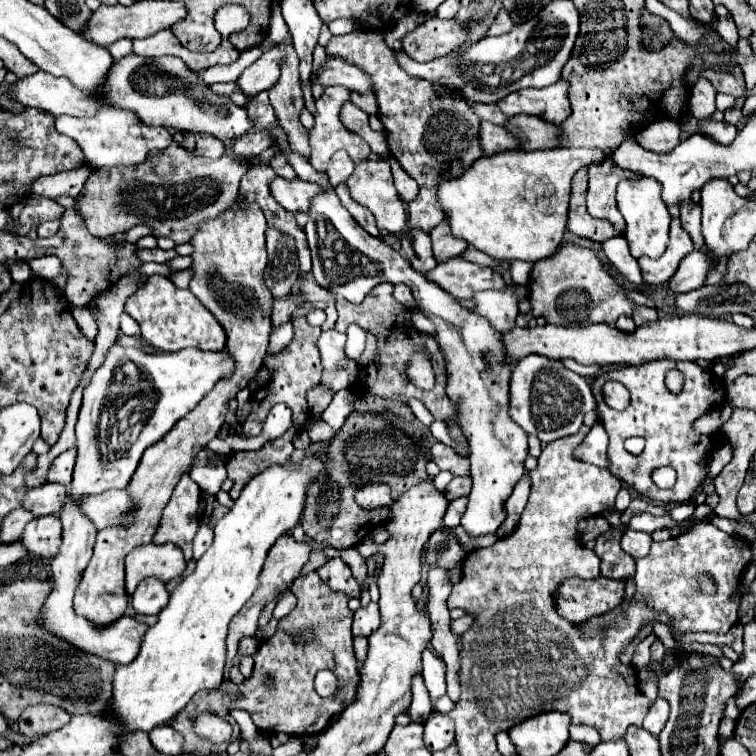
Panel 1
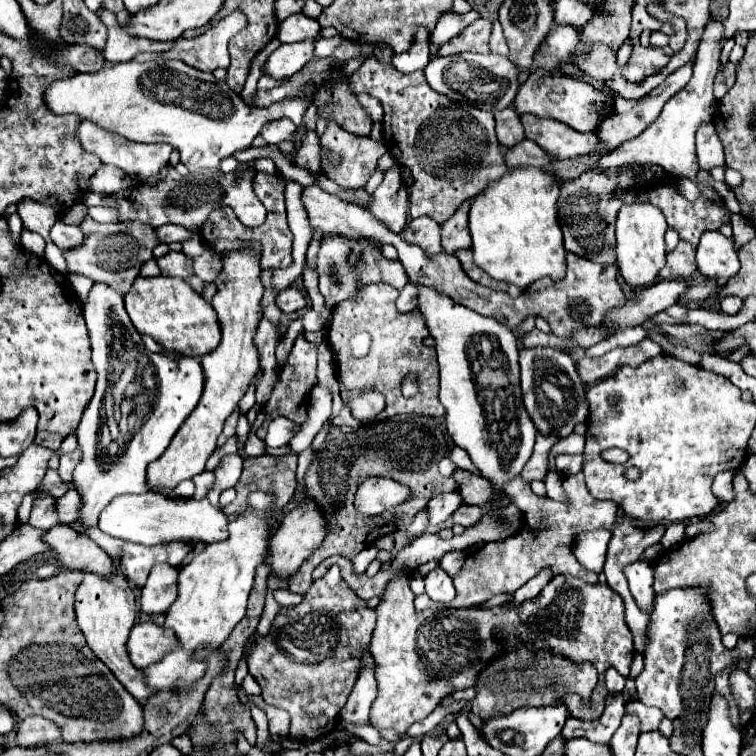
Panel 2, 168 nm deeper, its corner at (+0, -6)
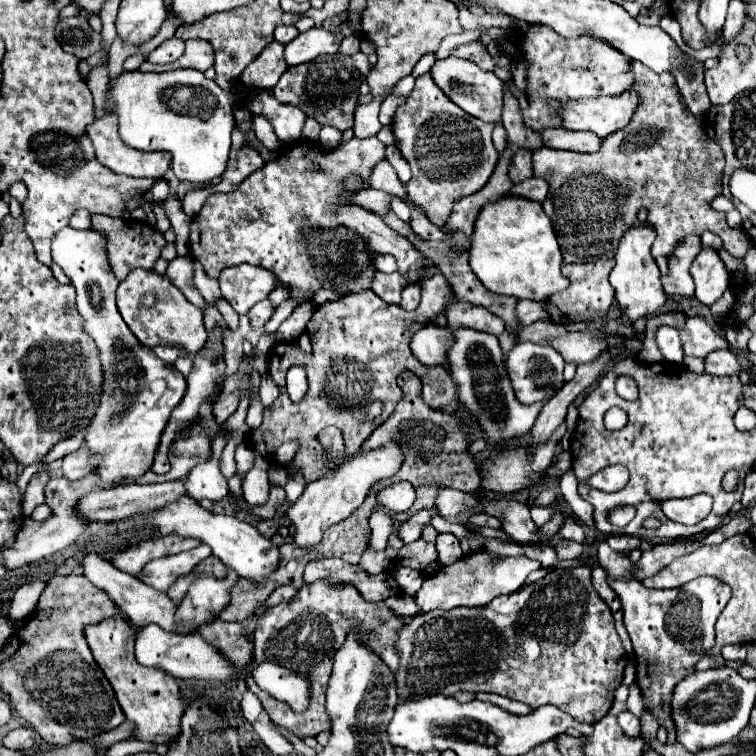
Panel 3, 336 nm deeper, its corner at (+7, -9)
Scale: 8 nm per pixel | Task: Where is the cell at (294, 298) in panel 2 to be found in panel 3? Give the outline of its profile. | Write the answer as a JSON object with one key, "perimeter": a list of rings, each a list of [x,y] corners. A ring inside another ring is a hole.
{"perimeter":[[[266,298],[266,300],[262,300],[262,302],[258,302],[256,306],[252,306],[252,310],[248,312],[252,326],[254,326],[254,328],[264,326],[264,324],[270,320],[272,312],[274,312],[274,306],[270,304],[270,300],[268,300],[268,298]]]}

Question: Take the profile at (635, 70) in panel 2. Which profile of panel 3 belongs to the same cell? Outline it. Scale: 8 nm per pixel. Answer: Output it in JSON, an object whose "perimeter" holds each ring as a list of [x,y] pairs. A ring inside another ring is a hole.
{"perimeter":[[[630,60],[630,72],[634,74],[634,84],[630,86],[632,92],[638,92],[640,96],[640,102],[638,102],[638,108],[634,110],[634,116],[630,120],[630,124],[614,134],[610,134],[608,138],[604,138],[604,146],[602,150],[594,152],[594,154],[578,154],[578,152],[570,152],[570,150],[552,150],[552,148],[536,148],[532,152],[532,170],[534,170],[534,176],[544,176],[548,178],[550,182],[550,192],[548,192],[548,198],[542,202],[544,206],[544,212],[548,214],[548,218],[552,218],[552,224],[554,224],[554,232],[556,232],[556,238],[558,238],[558,244],[560,244],[560,250],[562,250],[562,256],[564,256],[564,262],[590,262],[590,260],[608,260],[614,256],[616,252],[616,246],[618,246],[618,240],[622,236],[622,232],[630,226],[630,224],[636,224],[636,218],[638,218],[638,212],[640,208],[646,208],[648,210],[648,220],[646,222],[652,222],[652,226],[656,228],[656,240],[654,240],[654,246],[652,246],[652,254],[658,258],[658,256],[670,256],[674,246],[686,236],[686,234],[702,234],[704,230],[712,230],[716,232],[722,242],[724,242],[724,250],[728,250],[734,258],[744,258],[744,254],[752,248],[752,240],[742,234],[742,230],[732,230],[728,224],[726,224],[726,214],[718,212],[712,208],[712,200],[714,196],[718,196],[722,192],[722,184],[720,184],[720,176],[722,176],[722,168],[724,168],[724,156],[722,156],[722,150],[718,148],[716,142],[708,142],[708,136],[706,132],[702,130],[702,124],[700,124],[700,118],[692,116],[690,112],[682,110],[680,106],[680,98],[678,98],[678,90],[676,90],[676,82],[674,82],[674,76],[670,72],[652,72],[650,68],[638,64],[636,60]]]}

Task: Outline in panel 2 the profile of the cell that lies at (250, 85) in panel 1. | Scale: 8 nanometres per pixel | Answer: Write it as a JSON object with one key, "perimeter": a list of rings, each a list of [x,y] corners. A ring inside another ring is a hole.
{"perimeter":[[[313,39],[279,45],[279,49],[275,49],[269,55],[269,59],[265,63],[265,73],[273,79],[287,79],[293,73],[297,73],[299,69],[303,69],[313,59],[313,51],[315,51]]]}

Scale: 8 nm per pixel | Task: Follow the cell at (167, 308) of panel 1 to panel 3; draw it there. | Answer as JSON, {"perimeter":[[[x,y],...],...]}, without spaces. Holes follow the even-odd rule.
{"perimeter":[[[150,270],[130,272],[130,276],[126,276],[126,280],[122,280],[116,290],[116,304],[132,334],[146,348],[178,346],[194,356],[206,344],[208,332],[204,326],[202,310],[190,304],[166,276],[154,274]]]}

